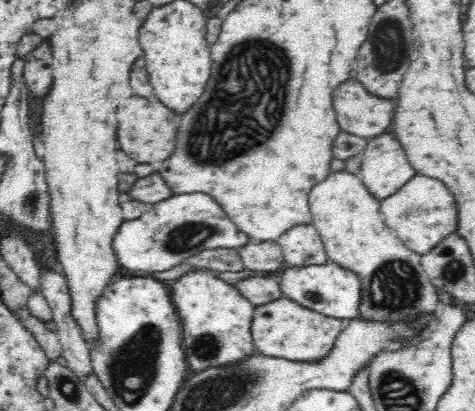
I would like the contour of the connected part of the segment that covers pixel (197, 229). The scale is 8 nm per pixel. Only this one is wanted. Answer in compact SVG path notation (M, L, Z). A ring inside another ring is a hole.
M205 192L174 193L173 196L151 204L148 208L151 209L142 213L140 217L122 221L111 240L111 246L115 250L119 266L124 266L126 270L132 270L135 273L162 272L162 270L167 270L186 262L188 257L194 256L201 250L218 247L238 249L252 241L246 233L242 232L231 221L230 217L226 216L217 201Z

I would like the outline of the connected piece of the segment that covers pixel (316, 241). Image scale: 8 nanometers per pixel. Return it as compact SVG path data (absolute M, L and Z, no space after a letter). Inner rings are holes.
M310 222L294 225L276 240L282 259L292 265L321 265L329 262L321 238Z

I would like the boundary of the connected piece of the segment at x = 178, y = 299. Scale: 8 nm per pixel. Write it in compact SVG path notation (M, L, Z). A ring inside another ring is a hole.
M206 269L190 271L176 279L172 286L174 311L180 316L182 348L189 372L198 372L210 367L224 367L255 354L255 344L251 338L250 325L256 305L246 300L235 288L216 276L216 273Z

